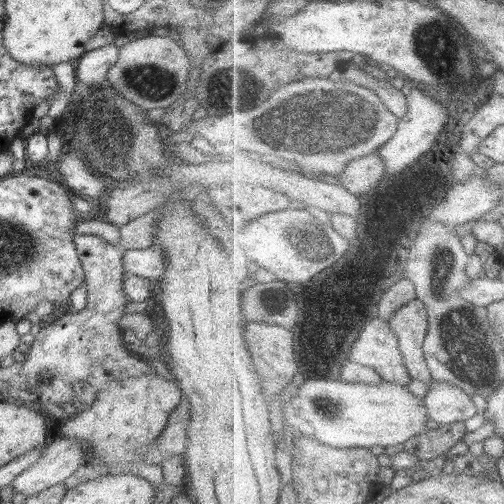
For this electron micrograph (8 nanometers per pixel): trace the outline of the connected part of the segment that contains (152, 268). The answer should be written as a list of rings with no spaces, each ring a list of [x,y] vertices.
[[[150,245],[145,249],[124,249],[125,274],[132,274],[157,281],[166,272],[167,258],[160,245]]]

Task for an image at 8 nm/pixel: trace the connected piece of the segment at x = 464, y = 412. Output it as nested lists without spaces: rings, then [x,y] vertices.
[[[436,381],[428,390],[426,401],[431,418],[441,425],[451,425],[478,416],[476,402],[461,386],[448,381]]]

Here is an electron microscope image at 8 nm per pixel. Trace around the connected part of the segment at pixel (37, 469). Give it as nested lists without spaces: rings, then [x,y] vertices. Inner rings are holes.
[[[61,437],[46,445],[37,463],[20,473],[10,485],[15,493],[34,496],[74,475],[83,465],[85,456],[80,442]]]

